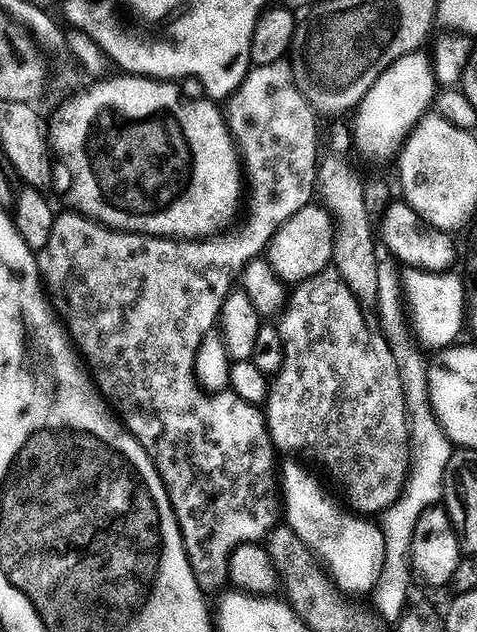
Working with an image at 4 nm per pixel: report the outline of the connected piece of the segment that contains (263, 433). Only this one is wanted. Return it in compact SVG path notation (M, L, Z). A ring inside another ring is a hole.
M247 76L246 79L241 83L241 88L233 92L227 100L227 106L224 108L223 114L225 117L225 122L229 126L229 133L233 138L233 142L237 146L237 155L243 160L243 175L247 180L248 186L249 183L253 186L253 199L257 203L253 203L249 207L249 220L245 223L245 228L242 231L233 231L230 235L225 235L226 233L217 233L212 237L204 237L202 239L175 239L172 237L162 237L159 235L135 235L131 231L114 231L111 227L104 227L102 223L97 222L96 219L88 219L86 215L80 213L72 213L73 215L64 215L64 213L58 214L57 220L55 221L55 229L51 229L51 241L47 241L47 249L43 249L37 255L37 265L41 268L41 282L47 292L47 298L60 322L63 324L66 331L69 332L70 339L73 340L73 346L79 352L80 358L83 360L84 366L87 368L90 375L93 376L93 382L97 384L98 392L102 399L109 404L110 408L119 416L120 422L125 424L125 430L129 432L130 435L134 435L139 441L139 445L143 445L143 449L151 457L151 461L155 465L155 469L159 473L159 477L163 481L163 485L167 489L169 494L169 500L173 506L173 512L177 518L177 524L181 527L181 536L183 537L183 545L185 546L185 552L189 558L189 564L191 569L195 573L195 581L200 585L201 590L206 593L212 593L212 591L220 592L221 586L226 586L229 583L229 558L233 555L233 550L236 547L242 547L245 543L256 543L260 544L263 540L266 540L269 536L269 532L273 530L274 527L278 526L279 523L279 499L276 494L275 496L269 492L269 478L274 478L275 475L275 463L273 467L273 455L275 456L275 448L273 446L273 438L269 435L269 427L265 423L265 417L260 406L253 406L247 401L243 401L238 395L232 393L222 393L222 394L206 394L205 391L198 386L197 378L194 376L194 371L196 369L196 354L199 353L200 343L205 337L209 335L210 332L218 326L221 310L225 304L225 298L229 296L229 292L234 290L235 283L233 283L233 278L240 276L245 270L246 263L251 259L256 259L262 253L268 252L269 243L275 237L275 233L279 233L279 229L287 221L291 221L291 217L295 217L295 213L299 213L304 209L304 207L310 206L314 202L315 192L318 190L317 186L317 173L319 170L319 154L317 155L317 143L319 143L319 133L305 133L305 145L289 145L291 151L283 151L283 153L253 153L253 79L250 76Z

